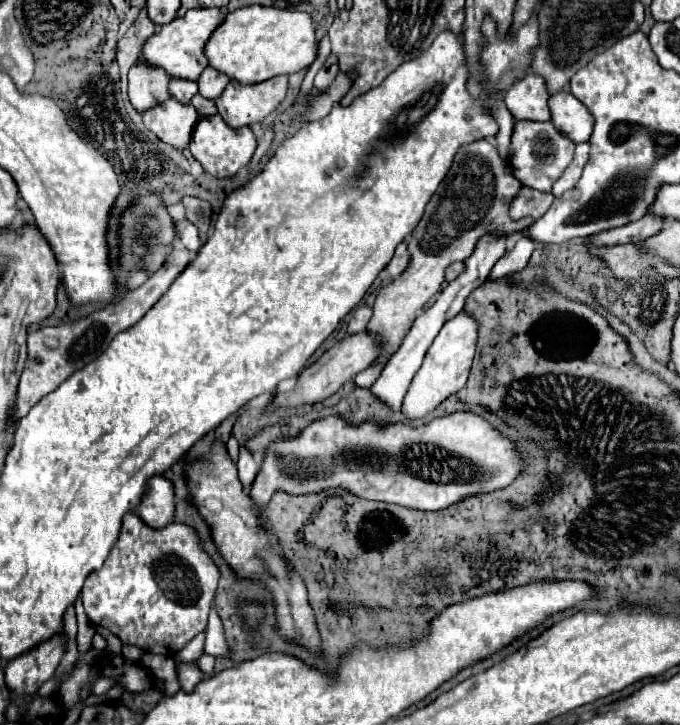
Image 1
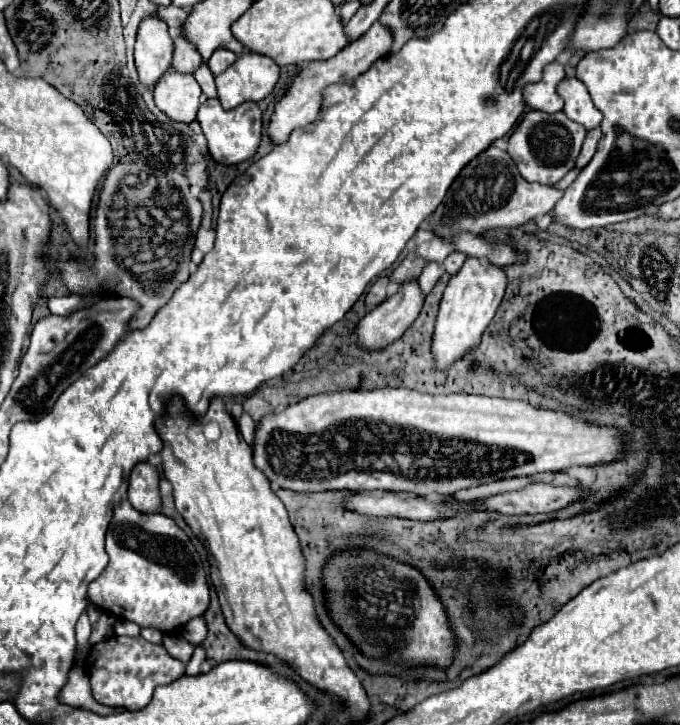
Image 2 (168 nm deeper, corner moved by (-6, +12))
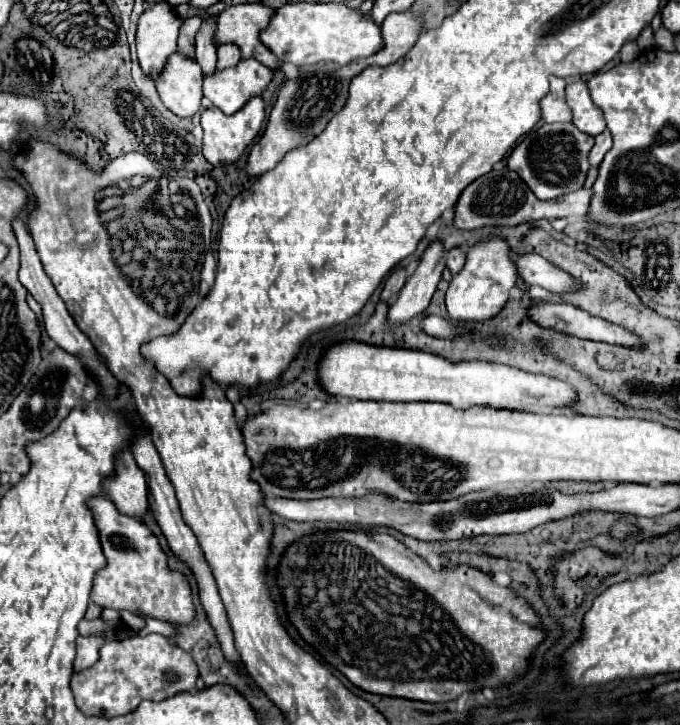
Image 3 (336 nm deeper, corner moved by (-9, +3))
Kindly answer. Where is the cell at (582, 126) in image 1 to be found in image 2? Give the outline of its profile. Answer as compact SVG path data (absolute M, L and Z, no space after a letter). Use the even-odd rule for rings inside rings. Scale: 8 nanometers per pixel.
M564 78L556 90L564 100L564 114L570 120L582 124L586 130L600 126L602 112L592 104L588 88L578 78Z

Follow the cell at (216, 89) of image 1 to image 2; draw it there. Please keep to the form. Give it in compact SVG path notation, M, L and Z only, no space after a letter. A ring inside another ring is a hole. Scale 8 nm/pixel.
M220 48L220 50L216 50L216 52L212 54L212 58L210 58L206 64L208 64L210 72L212 72L214 76L218 76L218 74L222 74L222 70L226 70L230 64L234 64L234 60L236 60L236 54L234 54L234 52Z

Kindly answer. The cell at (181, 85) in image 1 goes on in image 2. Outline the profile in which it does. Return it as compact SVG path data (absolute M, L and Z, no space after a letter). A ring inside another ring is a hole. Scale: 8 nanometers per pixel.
M178 36L174 40L174 62L172 62L176 72L194 74L198 70L198 64L202 64L198 50L184 36Z

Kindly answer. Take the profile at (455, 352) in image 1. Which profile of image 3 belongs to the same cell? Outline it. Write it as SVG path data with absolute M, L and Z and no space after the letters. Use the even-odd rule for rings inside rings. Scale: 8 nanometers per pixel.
M489 235L485 241L477 241L467 249L467 261L463 269L453 275L447 289L447 311L453 323L485 323L493 319L507 303L511 287L515 287L517 269L511 259L511 247L505 239Z

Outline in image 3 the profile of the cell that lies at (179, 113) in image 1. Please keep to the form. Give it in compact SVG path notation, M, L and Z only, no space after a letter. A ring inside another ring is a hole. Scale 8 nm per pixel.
M173 53L155 81L161 101L179 117L193 117L203 99L203 73L193 57Z

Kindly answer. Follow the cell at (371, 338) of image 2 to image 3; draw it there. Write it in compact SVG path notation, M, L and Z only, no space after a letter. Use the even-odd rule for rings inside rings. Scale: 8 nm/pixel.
M433 241L425 249L425 253L419 261L419 267L407 279L407 283L401 289L395 303L389 307L389 321L405 323L417 315L423 315L437 289L437 283L441 281L443 269L445 269L443 241Z

